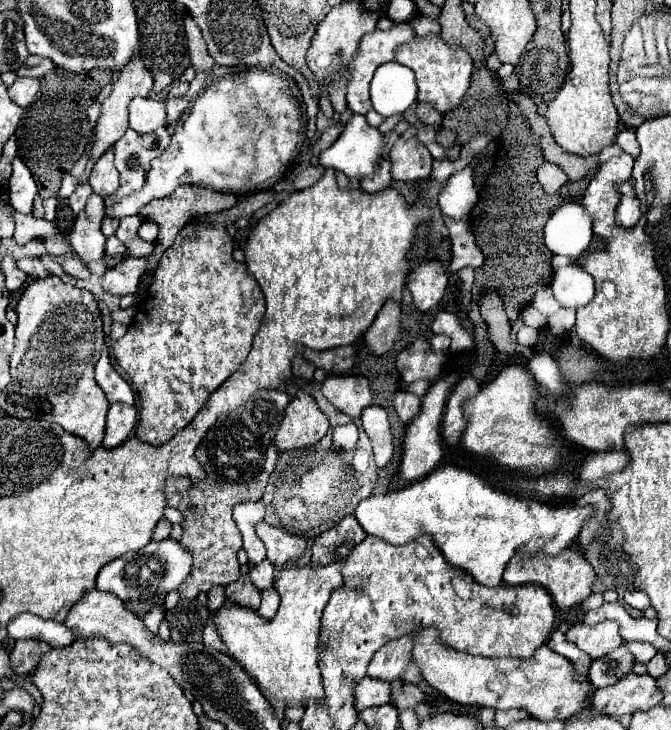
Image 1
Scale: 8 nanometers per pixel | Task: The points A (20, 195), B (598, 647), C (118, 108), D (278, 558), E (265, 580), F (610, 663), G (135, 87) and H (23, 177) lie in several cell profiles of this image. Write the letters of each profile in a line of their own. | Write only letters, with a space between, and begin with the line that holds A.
A H
B
C G
D
E
F

